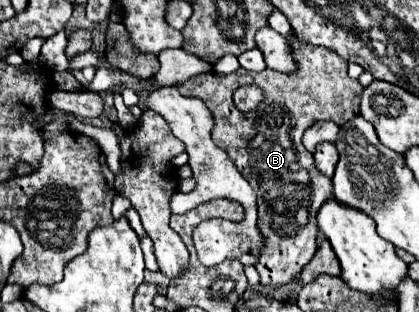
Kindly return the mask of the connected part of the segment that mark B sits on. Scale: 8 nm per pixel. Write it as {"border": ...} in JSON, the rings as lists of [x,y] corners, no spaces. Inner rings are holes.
{"border":[[[291,35],[291,39],[293,39],[291,51],[293,51],[293,57],[299,65],[299,69],[291,75],[283,75],[273,69],[265,69],[261,73],[237,69],[235,73],[229,73],[229,75],[219,75],[215,71],[209,71],[209,73],[195,75],[193,79],[177,85],[181,95],[197,97],[209,107],[209,111],[215,119],[215,125],[211,131],[215,145],[219,149],[223,149],[235,161],[235,167],[241,171],[241,175],[245,175],[245,179],[249,179],[249,185],[257,193],[259,229],[265,235],[267,243],[265,243],[255,267],[261,275],[261,285],[267,289],[281,289],[283,285],[293,281],[301,273],[301,269],[311,261],[311,257],[315,255],[315,251],[317,251],[317,211],[321,209],[321,205],[325,201],[329,201],[331,189],[333,189],[331,179],[325,177],[315,167],[313,155],[307,155],[307,149],[303,147],[301,137],[303,137],[305,129],[309,129],[315,121],[337,121],[339,125],[345,125],[351,117],[359,115],[359,101],[361,101],[361,93],[363,93],[363,87],[359,85],[359,81],[351,79],[347,75],[347,61],[341,59],[335,51],[331,51],[327,47],[307,45],[307,43],[299,41],[295,35]],[[249,83],[255,83],[263,89],[265,103],[261,103],[261,107],[257,107],[257,111],[241,113],[233,105],[231,95],[237,87],[249,85]]]}

